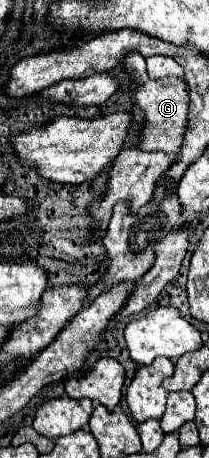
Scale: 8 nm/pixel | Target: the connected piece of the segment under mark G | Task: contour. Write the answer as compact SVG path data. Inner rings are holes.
M130 52L124 58L124 68L136 74L140 78L140 88L132 90L132 100L138 104L138 108L146 114L146 126L140 134L140 148L146 152L162 150L166 154L178 154L178 148L182 148L182 132L186 132L188 124L188 106L190 106L190 92L184 78L170 78L170 80L150 80L146 72L144 58L138 52Z

